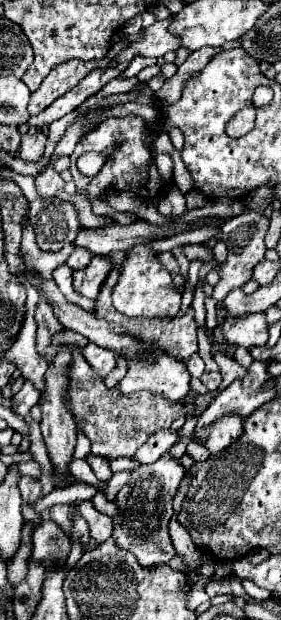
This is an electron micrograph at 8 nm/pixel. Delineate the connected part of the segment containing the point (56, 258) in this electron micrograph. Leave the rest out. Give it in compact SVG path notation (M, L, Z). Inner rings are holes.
M27 224L25 228L23 228L23 240L21 240L21 252L23 252L23 258L25 258L25 264L27 264L27 268L29 270L33 270L33 272L37 272L41 278L45 278L45 280L51 280L53 276L53 270L57 268L57 266L61 266L67 258L69 258L69 254L73 252L73 244L67 244L67 246L63 246L63 250L59 250L59 252L43 252L43 250L39 250L37 248L37 244L35 244L35 234L33 234L33 230L31 230L31 224Z

